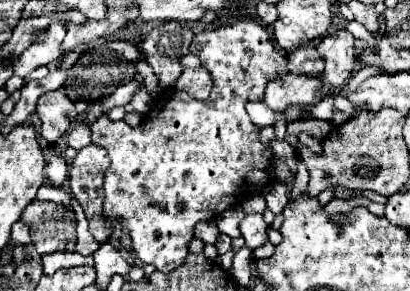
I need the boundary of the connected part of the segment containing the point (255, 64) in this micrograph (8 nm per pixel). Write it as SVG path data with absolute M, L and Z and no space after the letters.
M236 21L218 29L206 29L194 35L190 51L198 55L200 63L212 73L214 79L212 93L206 101L198 101L184 91L164 91L158 99L154 99L152 109L136 129L128 127L124 121L112 121L106 115L92 123L92 143L104 147L112 159L104 179L104 215L112 223L116 217L122 217L132 235L132 245L138 257L144 263L152 263L162 273L170 273L186 263L188 243L194 239L194 227L198 221L215 221L214 218L238 204L239 194L236 192L242 192L243 184L247 193L250 192L251 181L255 181L255 188L268 184L267 173L274 173L276 169L272 163L274 157L290 169L290 181L286 183L288 193L292 191L298 165L296 153L294 149L288 149L286 141L274 139L270 145L262 143L260 127L254 125L246 113L248 101L264 101L266 83L288 73L286 51L276 45L266 27L256 21Z

